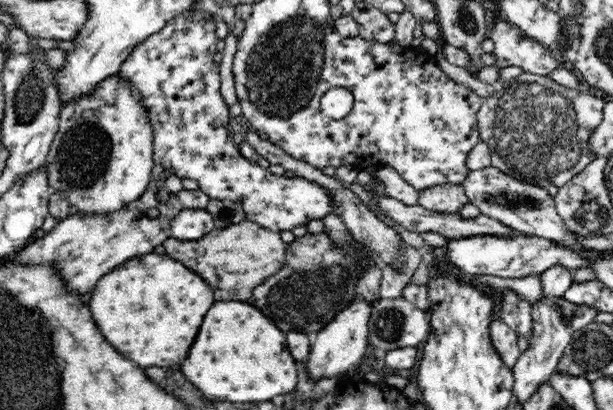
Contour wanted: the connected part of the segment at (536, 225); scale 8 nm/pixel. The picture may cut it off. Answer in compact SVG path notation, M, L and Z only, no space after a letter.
M492 166L469 172L467 180L461 185L465 189L469 203L479 208L481 215L499 220L522 234L557 242L571 248L574 252L589 250L577 243L575 234L563 223L563 219L557 213L554 197L549 195L547 188L515 180Z

